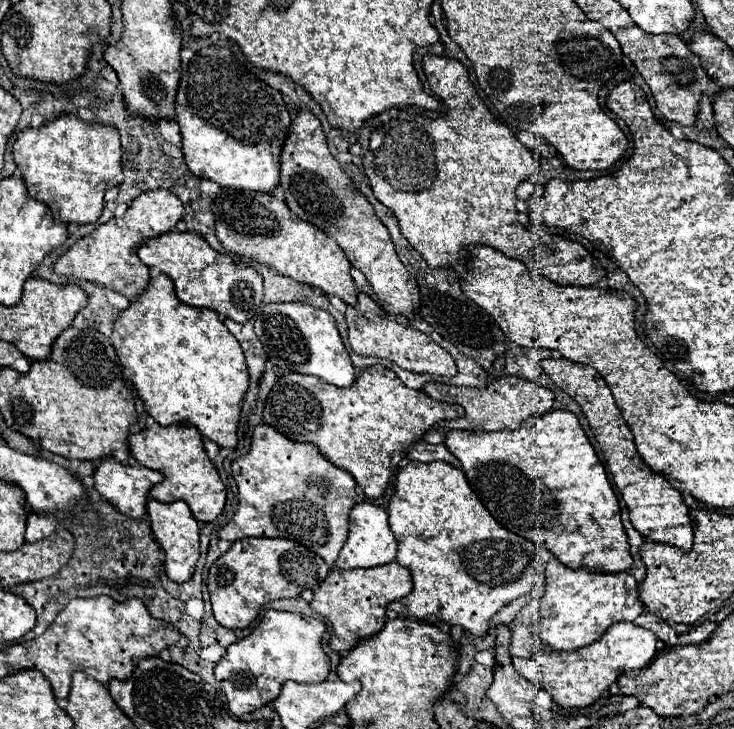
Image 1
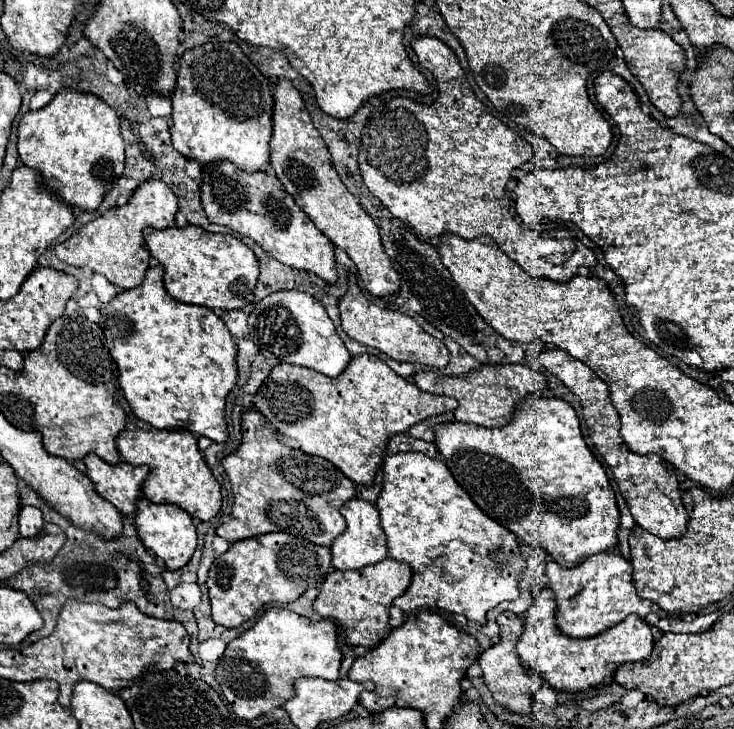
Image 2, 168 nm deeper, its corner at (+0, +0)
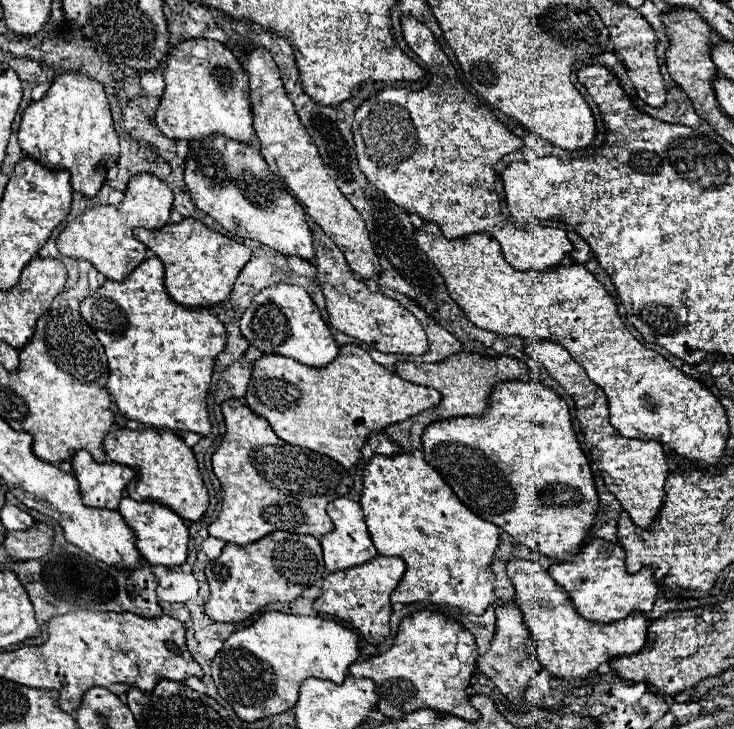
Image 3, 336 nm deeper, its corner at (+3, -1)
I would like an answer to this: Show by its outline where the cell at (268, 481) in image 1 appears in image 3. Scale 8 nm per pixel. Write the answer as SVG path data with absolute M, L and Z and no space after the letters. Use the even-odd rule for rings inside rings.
M225 400L221 404L221 410L225 416L227 434L223 438L223 444L217 448L217 452L213 454L211 460L213 460L213 472L219 478L225 494L223 494L223 506L221 506L219 518L207 528L209 536L215 536L223 542L233 542L233 544L245 546L275 530L311 534L315 538L321 538L323 534L331 532L333 522L327 516L327 504L335 498L349 494L349 490L353 488L353 480L351 480L349 472L341 464L331 460L329 456L283 442L271 430L271 426L265 422L265 418L253 414L239 400Z

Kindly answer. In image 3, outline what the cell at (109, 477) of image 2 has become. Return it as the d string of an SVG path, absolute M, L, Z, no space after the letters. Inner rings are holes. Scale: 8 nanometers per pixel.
M79 450L73 460L73 474L79 480L83 502L95 508L117 510L129 480L135 476L133 468L115 462L95 462L85 450Z

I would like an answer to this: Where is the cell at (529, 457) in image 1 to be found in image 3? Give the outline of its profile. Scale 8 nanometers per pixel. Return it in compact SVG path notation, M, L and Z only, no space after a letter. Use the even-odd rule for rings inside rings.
M501 382L491 392L485 416L433 422L425 428L421 440L425 460L443 476L457 498L477 516L497 524L531 550L541 552L555 562L565 562L573 560L591 536L593 518L599 510L593 472L573 432L569 406L541 382Z

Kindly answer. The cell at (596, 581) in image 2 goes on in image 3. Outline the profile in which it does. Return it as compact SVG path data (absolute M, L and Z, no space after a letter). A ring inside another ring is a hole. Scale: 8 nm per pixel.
M601 538L589 540L575 560L571 562L559 562L549 566L549 576L569 594L569 600L573 602L575 610L591 622L599 624L611 624L621 618L625 618L631 610L649 612L655 604L655 598L659 594L653 574L649 568L643 568L637 574L629 574L625 570L623 562L623 548L619 544L611 544Z

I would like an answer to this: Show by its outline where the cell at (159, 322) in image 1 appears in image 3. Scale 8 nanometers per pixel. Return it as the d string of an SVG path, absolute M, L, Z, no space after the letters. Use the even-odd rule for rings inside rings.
M149 256L123 282L107 280L93 296L85 298L79 308L81 316L97 334L109 360L107 392L115 398L119 410L137 422L155 428L195 432L199 436L211 434L211 420L207 414L207 392L211 386L213 364L225 350L225 330L209 308L187 308L169 298L163 286L163 264L157 256Z

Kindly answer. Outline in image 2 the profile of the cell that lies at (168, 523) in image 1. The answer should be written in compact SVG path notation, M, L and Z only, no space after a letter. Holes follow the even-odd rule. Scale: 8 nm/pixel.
M140 497L136 501L136 531L140 541L144 543L146 549L150 549L156 557L160 557L166 565L166 569L176 571L180 567L184 567L194 549L196 549L196 527L192 523L192 517L188 513L184 513L184 509L176 507L176 505L156 505L144 497Z

